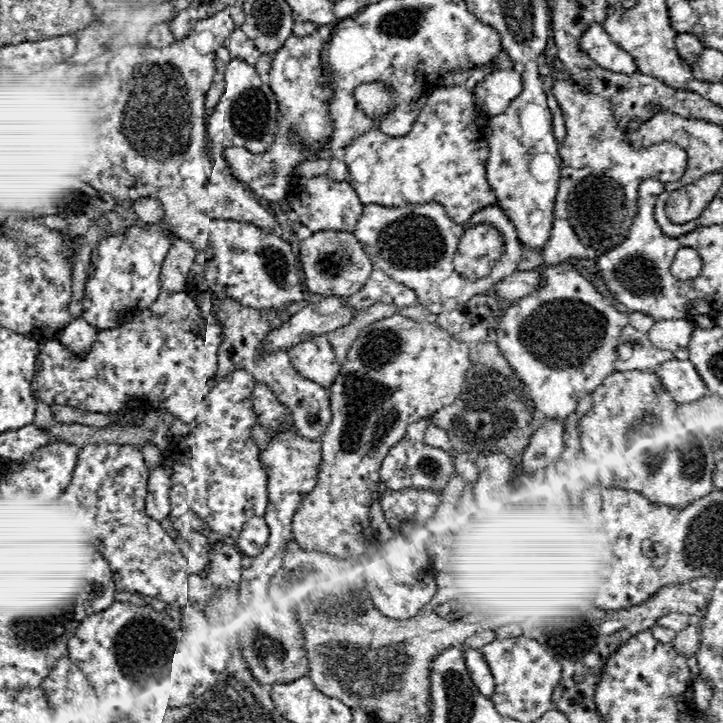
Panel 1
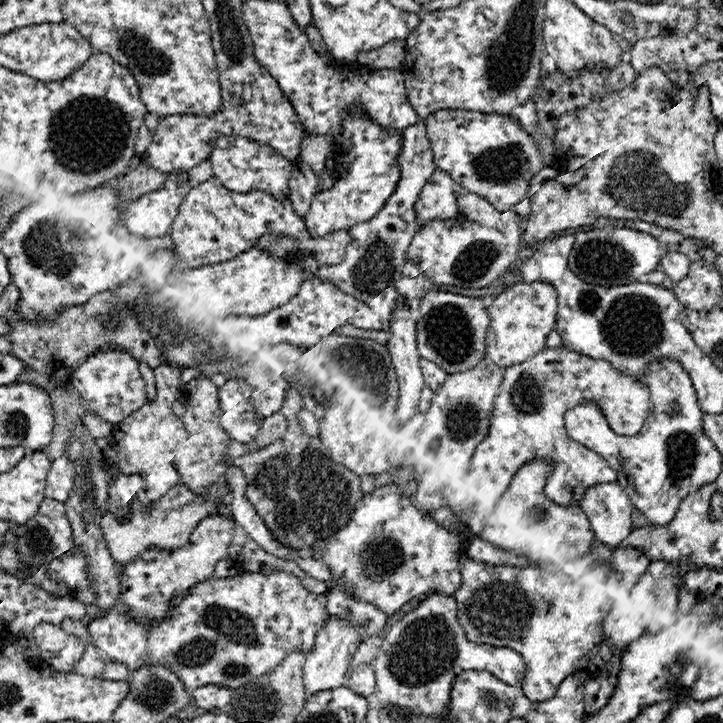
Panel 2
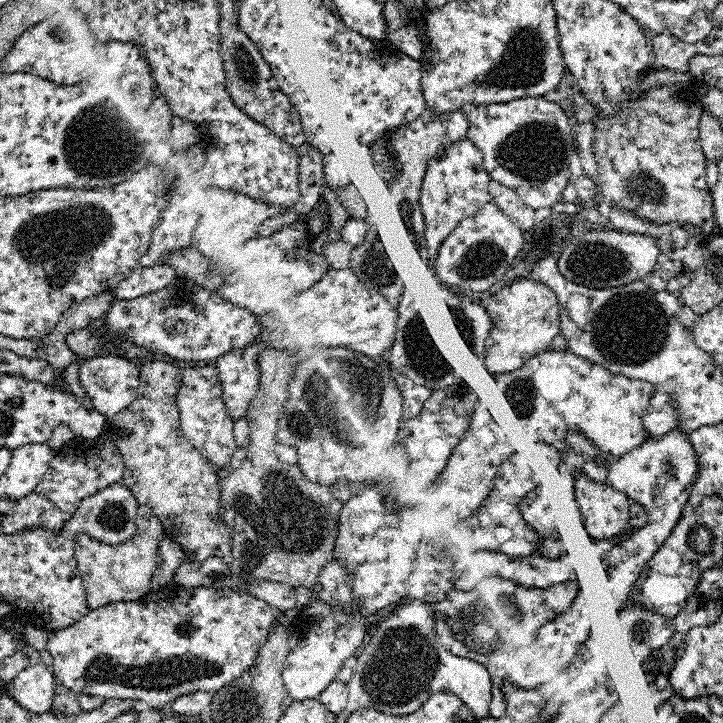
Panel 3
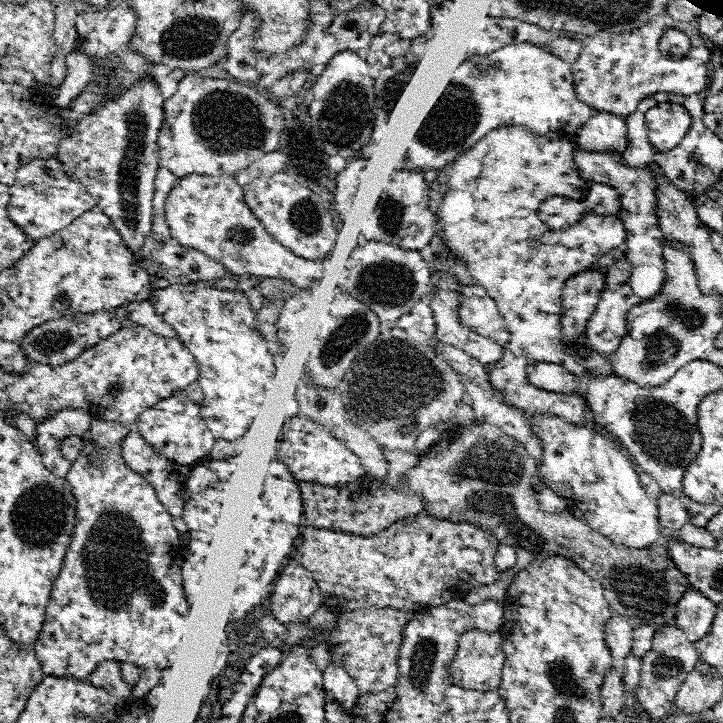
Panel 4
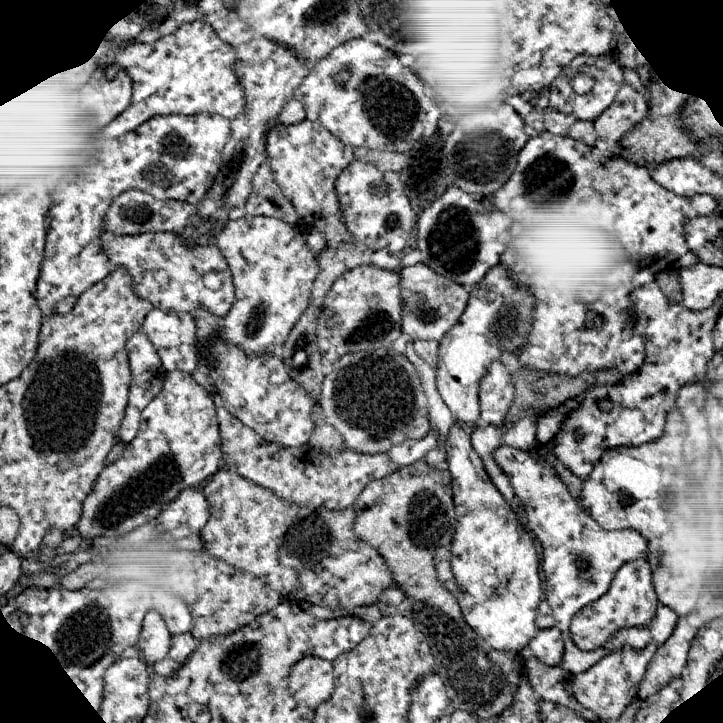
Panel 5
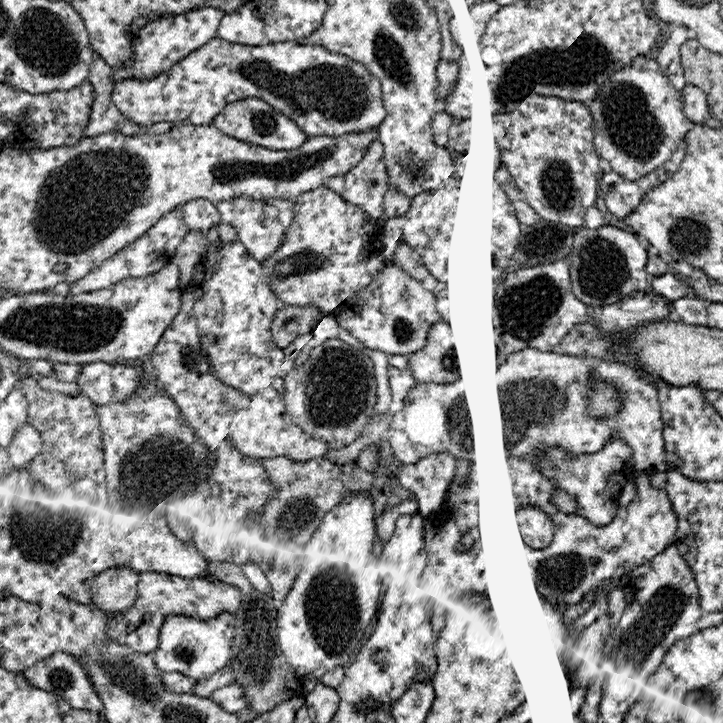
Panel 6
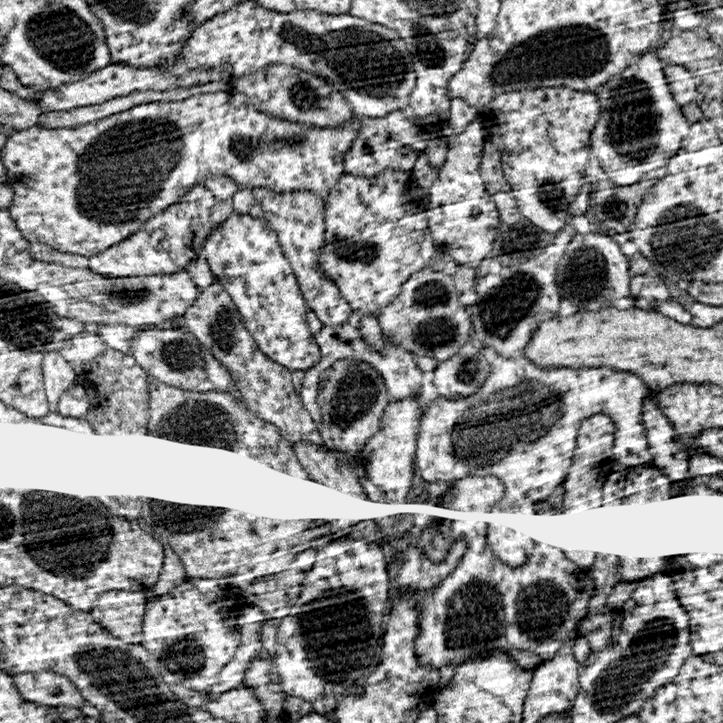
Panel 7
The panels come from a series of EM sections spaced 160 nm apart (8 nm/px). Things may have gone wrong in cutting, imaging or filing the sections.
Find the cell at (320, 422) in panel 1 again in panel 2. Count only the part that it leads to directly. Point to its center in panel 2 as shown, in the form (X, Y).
(373, 261)

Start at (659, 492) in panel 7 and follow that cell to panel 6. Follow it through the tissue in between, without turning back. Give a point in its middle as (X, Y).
(581, 556)

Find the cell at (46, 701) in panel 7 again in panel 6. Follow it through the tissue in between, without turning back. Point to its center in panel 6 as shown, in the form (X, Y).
(61, 675)

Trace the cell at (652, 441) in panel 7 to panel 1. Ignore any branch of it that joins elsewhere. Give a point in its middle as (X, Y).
(296, 76)

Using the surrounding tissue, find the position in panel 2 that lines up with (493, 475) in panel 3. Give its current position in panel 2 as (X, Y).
(510, 464)

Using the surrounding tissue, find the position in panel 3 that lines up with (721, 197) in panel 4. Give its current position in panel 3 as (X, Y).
(648, 609)

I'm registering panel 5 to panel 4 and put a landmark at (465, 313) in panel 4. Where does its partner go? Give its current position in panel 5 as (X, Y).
(474, 370)

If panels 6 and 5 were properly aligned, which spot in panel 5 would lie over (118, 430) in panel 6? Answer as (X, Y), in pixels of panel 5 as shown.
(240, 538)

